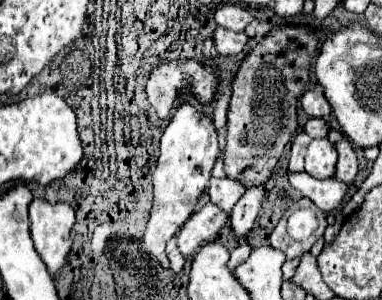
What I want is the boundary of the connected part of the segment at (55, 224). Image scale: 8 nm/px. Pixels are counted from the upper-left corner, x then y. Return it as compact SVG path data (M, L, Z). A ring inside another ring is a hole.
M33 199L29 205L29 221L35 249L47 265L51 277L55 277L69 259L73 245L71 229L75 225L75 211L67 203Z

